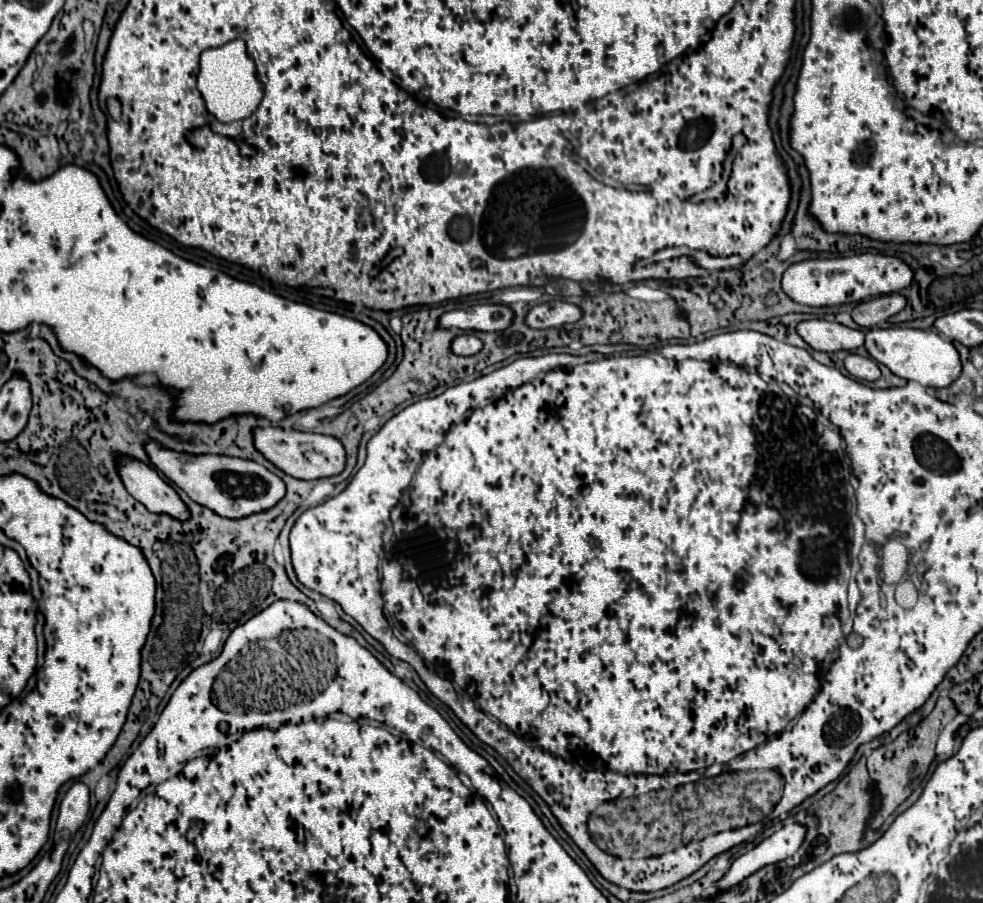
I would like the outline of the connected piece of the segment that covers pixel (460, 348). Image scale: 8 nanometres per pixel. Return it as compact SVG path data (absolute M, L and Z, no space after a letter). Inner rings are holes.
M460 334L452 340L452 352L458 356L472 356L482 350L482 340L474 334Z

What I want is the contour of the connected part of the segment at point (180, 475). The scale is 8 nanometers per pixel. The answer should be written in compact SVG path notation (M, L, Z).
M154 440L146 442L144 450L150 462L168 480L172 480L178 488L182 488L194 502L226 518L244 518L254 512L268 510L286 494L286 484L276 474L266 470L262 464L252 462L252 460L220 456L220 454L198 454L196 456L196 454L174 452L174 450L162 448Z

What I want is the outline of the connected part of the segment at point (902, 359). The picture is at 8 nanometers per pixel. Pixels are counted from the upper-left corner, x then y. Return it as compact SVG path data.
M870 328L866 330L866 340L864 348L868 354L890 368L892 374L906 378L906 380L916 380L922 386L932 386L932 388L946 388L950 386L962 372L960 356L956 348L952 346L950 340L938 336L934 330L916 330L916 328Z

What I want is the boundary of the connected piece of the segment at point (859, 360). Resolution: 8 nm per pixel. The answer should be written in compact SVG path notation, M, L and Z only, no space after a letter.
M848 354L844 358L844 366L858 380L878 380L880 378L880 368L870 358L864 358L858 354Z

